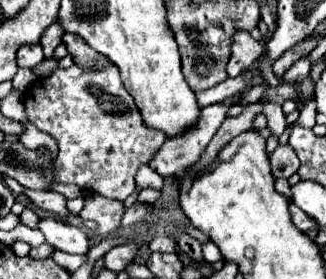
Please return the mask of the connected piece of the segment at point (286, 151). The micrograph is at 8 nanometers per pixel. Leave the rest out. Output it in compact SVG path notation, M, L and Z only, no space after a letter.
M289 143L277 145L277 149L271 153L271 167L275 177L285 177L285 179L289 179L299 169L297 153Z

